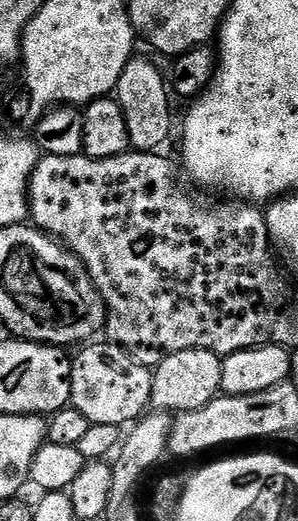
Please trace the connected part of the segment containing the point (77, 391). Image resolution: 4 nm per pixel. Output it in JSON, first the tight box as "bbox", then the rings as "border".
{"bbox":[71,341,153,428],"border":[[[108,341],[90,342],[82,346],[78,355],[72,356],[73,372],[71,373],[71,405],[95,425],[115,425],[124,428],[132,425],[150,410],[153,397],[153,371],[139,361],[135,361],[122,347]]]}

